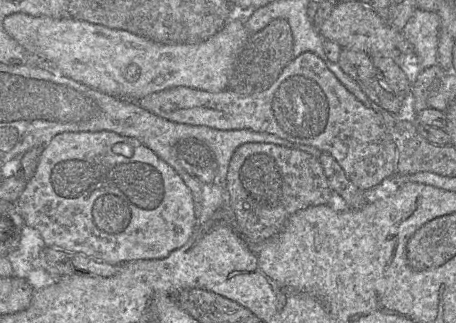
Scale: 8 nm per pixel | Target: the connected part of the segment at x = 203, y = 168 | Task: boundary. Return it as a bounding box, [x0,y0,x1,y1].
[176,138,217,184]

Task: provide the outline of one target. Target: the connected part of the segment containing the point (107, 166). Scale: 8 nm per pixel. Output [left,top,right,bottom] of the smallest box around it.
[12,131,197,265]

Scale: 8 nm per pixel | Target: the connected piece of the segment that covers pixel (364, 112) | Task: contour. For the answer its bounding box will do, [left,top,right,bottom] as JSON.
[136,52,397,190]

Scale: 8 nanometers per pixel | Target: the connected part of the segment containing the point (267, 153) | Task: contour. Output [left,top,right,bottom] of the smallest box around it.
[226,142,332,242]

